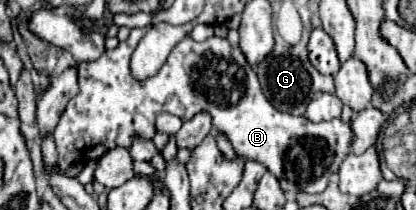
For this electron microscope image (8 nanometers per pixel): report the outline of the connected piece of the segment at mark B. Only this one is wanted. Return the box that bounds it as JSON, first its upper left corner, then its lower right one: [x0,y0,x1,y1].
[54,28,352,194]

